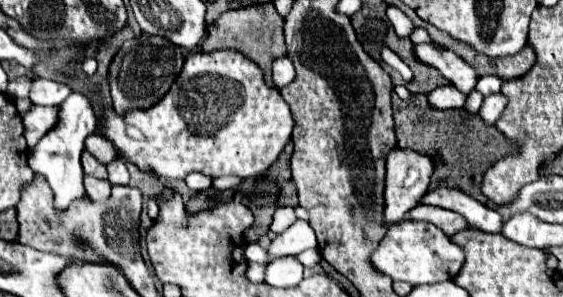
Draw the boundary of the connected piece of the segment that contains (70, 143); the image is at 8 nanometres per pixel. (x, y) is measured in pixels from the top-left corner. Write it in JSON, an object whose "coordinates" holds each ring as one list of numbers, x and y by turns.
{"coordinates":[[70,93,70,97,58,105,58,121,52,127,52,131,48,131,38,141,38,145,30,151,28,165,32,167,34,173,46,177,46,181,50,183,50,187,54,191,54,205,58,209,66,209,72,201,82,199,86,195,84,185,82,185,84,171,82,171,80,155,84,151,84,139,88,135,92,135,98,127,96,121,98,119,96,119,90,99,82,93]]}

